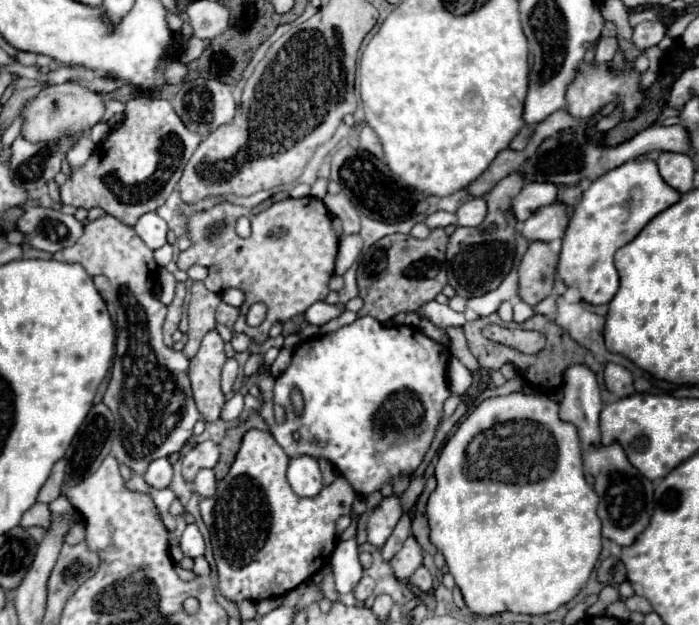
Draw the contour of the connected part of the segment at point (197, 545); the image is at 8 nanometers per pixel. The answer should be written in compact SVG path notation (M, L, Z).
M188 525L180 537L180 549L184 553L184 557L202 557L204 555L204 539L198 531L196 525Z

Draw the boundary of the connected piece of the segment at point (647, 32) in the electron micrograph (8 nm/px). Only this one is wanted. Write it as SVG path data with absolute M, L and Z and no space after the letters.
M646 21L646 23L640 23L634 27L634 45L638 49L646 49L646 47L652 47L656 43L660 43L666 35L666 27L660 23L660 21Z

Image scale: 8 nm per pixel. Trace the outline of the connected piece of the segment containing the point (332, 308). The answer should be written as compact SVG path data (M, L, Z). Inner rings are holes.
M318 301L318 303L314 303L314 305L304 313L304 319L306 319L308 323L320 327L320 325L328 323L330 319L338 317L342 311L344 311L344 305L342 305L342 303L338 303L338 305L328 305L328 303L324 303L324 301Z

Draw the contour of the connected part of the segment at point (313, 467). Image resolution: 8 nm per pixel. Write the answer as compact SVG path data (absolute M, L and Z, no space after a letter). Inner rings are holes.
M310 455L292 457L288 463L286 475L288 475L288 483L292 485L294 493L300 497L314 497L324 487L318 461Z

